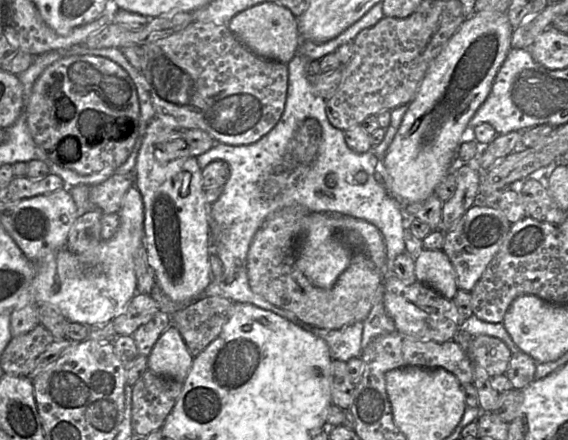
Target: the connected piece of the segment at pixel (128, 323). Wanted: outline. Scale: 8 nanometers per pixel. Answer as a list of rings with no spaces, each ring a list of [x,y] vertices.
[[[136,293],[124,311],[112,320],[114,328],[119,336],[132,335],[160,310],[161,306],[150,295]]]

